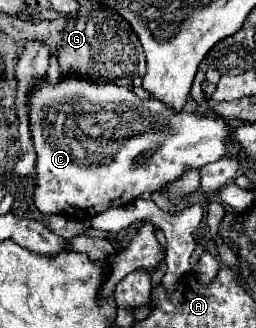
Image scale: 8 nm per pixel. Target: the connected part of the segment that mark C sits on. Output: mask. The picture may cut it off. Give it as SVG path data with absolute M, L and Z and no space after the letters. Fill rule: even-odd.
M75 75L65 77L57 85L43 83L35 89L29 99L29 121L31 135L37 151L37 177L35 177L35 205L43 213L75 215L81 219L91 219L109 207L121 207L143 193L155 193L165 183L179 179L187 167L203 167L211 161L223 157L229 149L223 145L225 135L233 133L223 117L197 117L193 113L181 111L171 113L165 105L155 99L139 99L129 87L119 87L111 83L91 83ZM157 149L157 153L141 167L131 165L133 159L147 151Z

